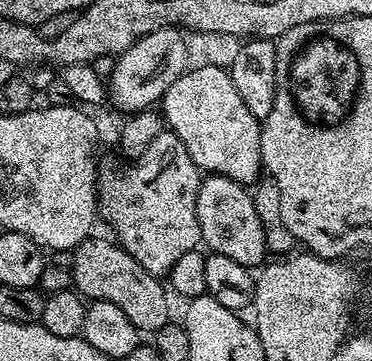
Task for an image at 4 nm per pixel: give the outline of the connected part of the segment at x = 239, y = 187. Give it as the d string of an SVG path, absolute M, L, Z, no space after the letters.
M222 174L202 177L197 197L197 215L202 243L206 247L209 245L208 249L212 253L227 256L230 260L235 260L235 264L250 268L260 267L266 261L264 226L253 203L252 193L242 183Z

